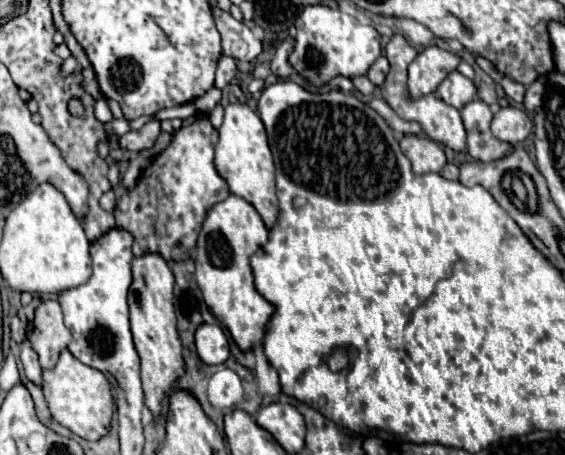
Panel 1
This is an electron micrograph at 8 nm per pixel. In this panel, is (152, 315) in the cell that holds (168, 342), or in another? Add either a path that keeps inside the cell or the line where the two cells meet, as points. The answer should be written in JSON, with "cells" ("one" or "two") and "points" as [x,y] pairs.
{"cells":"one","points":[[159,329]]}

